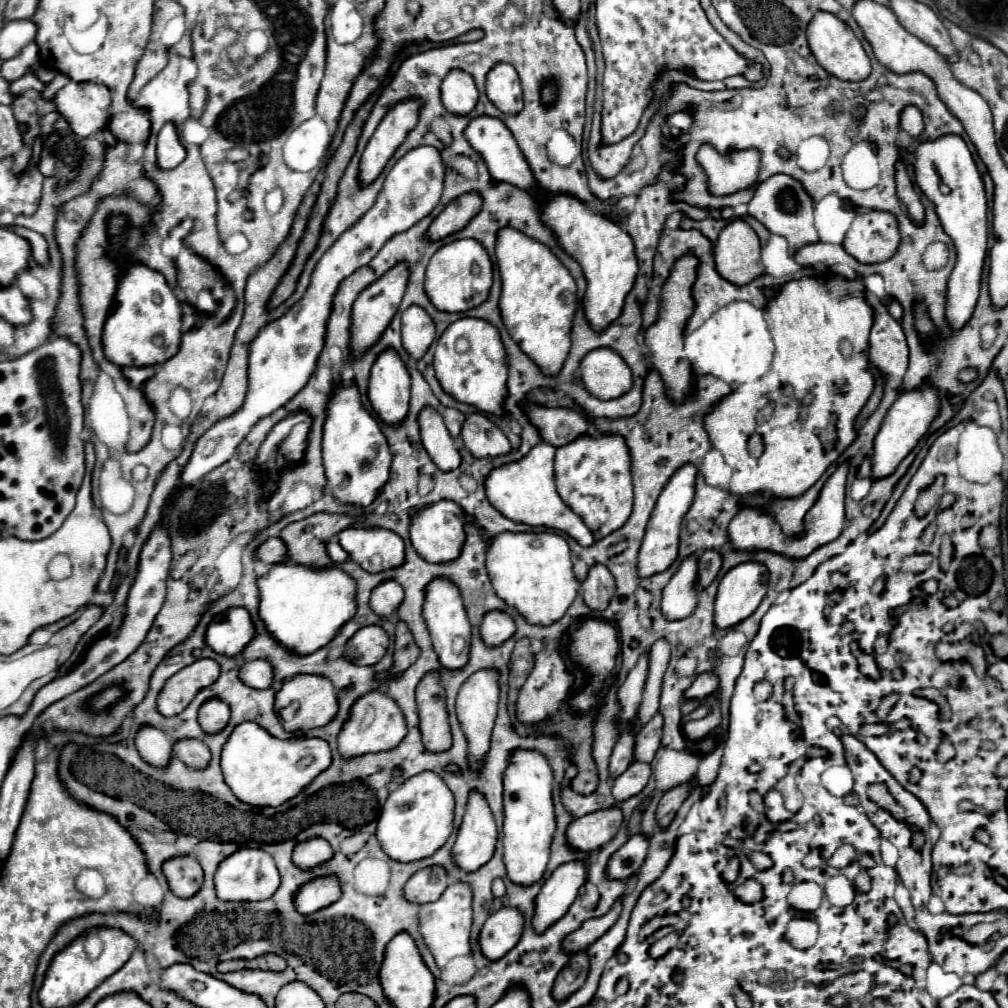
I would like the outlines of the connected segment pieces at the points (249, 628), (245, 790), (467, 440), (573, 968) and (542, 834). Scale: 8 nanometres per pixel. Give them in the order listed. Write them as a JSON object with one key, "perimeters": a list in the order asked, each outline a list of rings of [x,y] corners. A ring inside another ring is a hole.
{"perimeters":[[[[231,608],[207,630],[207,644],[223,656],[237,656],[255,638],[255,624],[245,608]]],[[[253,722],[239,724],[223,746],[221,754],[221,770],[225,776],[225,784],[231,792],[245,804],[251,806],[281,806],[287,800],[301,794],[323,770],[331,766],[331,750],[329,744],[321,738],[291,738],[279,740],[269,736],[261,726]],[[305,756],[313,756],[315,762],[307,768],[299,768],[297,762]]],[[[481,414],[467,416],[461,430],[461,438],[465,448],[477,458],[495,458],[511,452],[507,436]]],[[[585,952],[573,954],[567,962],[567,966],[559,972],[555,986],[553,986],[553,998],[557,1002],[569,998],[575,990],[579,990],[587,978],[589,972],[589,958]]],[[[517,750],[511,756],[511,764],[505,772],[505,824],[503,824],[503,860],[507,876],[519,886],[531,886],[543,878],[549,846],[555,832],[555,812],[551,800],[553,772],[539,752]]]]}

